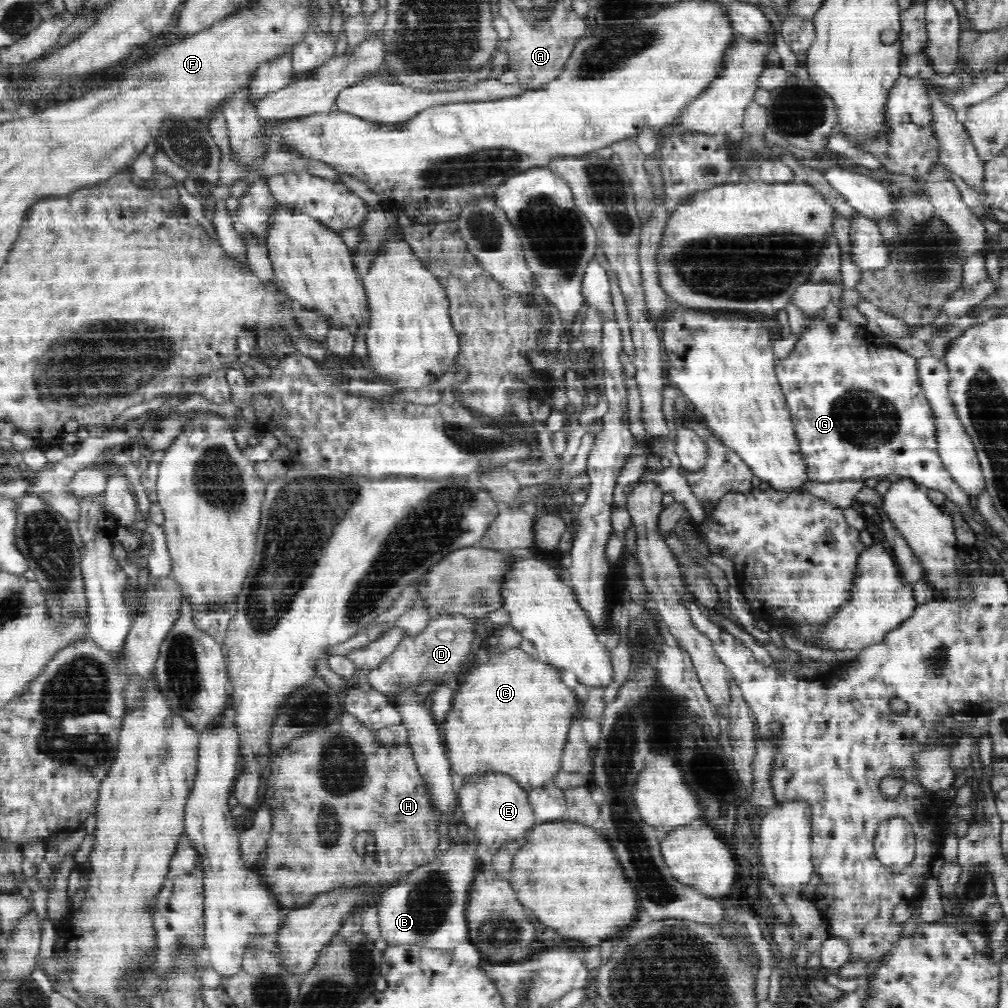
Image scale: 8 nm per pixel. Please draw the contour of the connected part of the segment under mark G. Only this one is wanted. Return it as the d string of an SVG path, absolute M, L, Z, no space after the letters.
M820 318L811 319L811 327L801 334L800 340L795 344L794 350L788 356L779 359L776 372L785 391L785 399L788 401L792 415L794 428L796 429L802 454L806 457L809 466L809 477L812 481L832 482L835 480L860 480L872 477L887 477L890 473L895 473L902 478L911 479L919 483L923 488L928 490L942 491L949 500L957 503L962 508L967 509L968 514L972 511L968 509L970 499L956 485L956 481L950 477L949 472L945 469L941 456L937 449L937 414L926 396L923 384L921 383L921 370L919 369L919 360L908 355L887 340L876 337L872 333L866 332L864 327L850 323L838 322L835 327L822 322Z

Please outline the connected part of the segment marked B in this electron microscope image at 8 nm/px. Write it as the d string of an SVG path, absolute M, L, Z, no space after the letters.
M469 836L466 840L453 841L451 847L446 851L446 854L440 856L426 864L420 866L420 870L410 871L403 876L404 880L391 884L385 887L381 892L382 896L377 896L380 900L376 900L378 904L378 919L380 922L380 934L386 940L388 947L397 946L418 946L420 949L434 950L440 953L452 953L457 944L468 938L468 928L466 928L466 902L469 901L469 892L472 886L474 877L476 876L478 866L478 854L476 854L474 840Z

